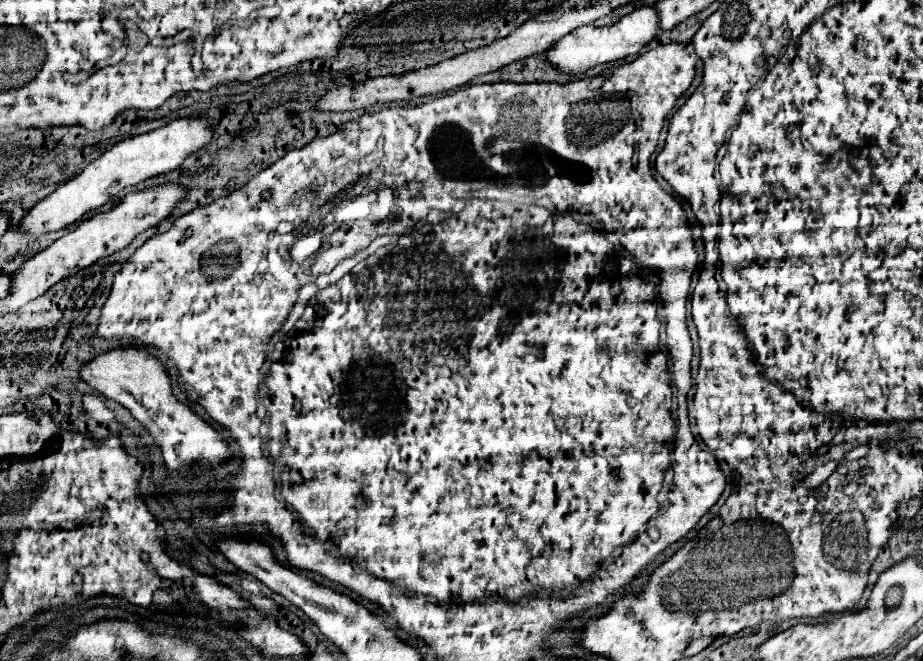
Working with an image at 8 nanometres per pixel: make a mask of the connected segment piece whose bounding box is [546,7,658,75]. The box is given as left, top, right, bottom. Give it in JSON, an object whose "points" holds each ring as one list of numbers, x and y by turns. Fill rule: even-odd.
{"points":[[640,7,640,9,632,11,630,15,622,17,616,25,596,27,592,31,588,31,588,27,580,27,580,29,568,33,566,37,562,37,560,41,554,41,552,47,546,51,546,61,552,67,556,67,560,73,578,75,590,67,620,61,630,55,636,55,648,41,652,41,656,37,656,33,658,33,656,9,654,7]]}

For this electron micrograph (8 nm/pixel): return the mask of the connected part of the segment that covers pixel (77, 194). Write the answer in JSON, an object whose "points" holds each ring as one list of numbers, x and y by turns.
{"points":[[182,117,182,119,170,121,168,125,164,125,160,129,120,141,112,149,108,149,102,157,92,161,80,175,76,175,68,183,60,185,54,193,50,193,42,201,38,201,24,215,24,219,20,221,20,225,16,229,20,233,32,235,32,237,60,231,60,229,80,221,84,217,84,213,102,207,110,197,114,197,122,189,134,187,150,177,178,169,184,163,186,155,208,145,210,141,212,141,212,129,204,119,198,119,198,117,188,117,188,119]]}

